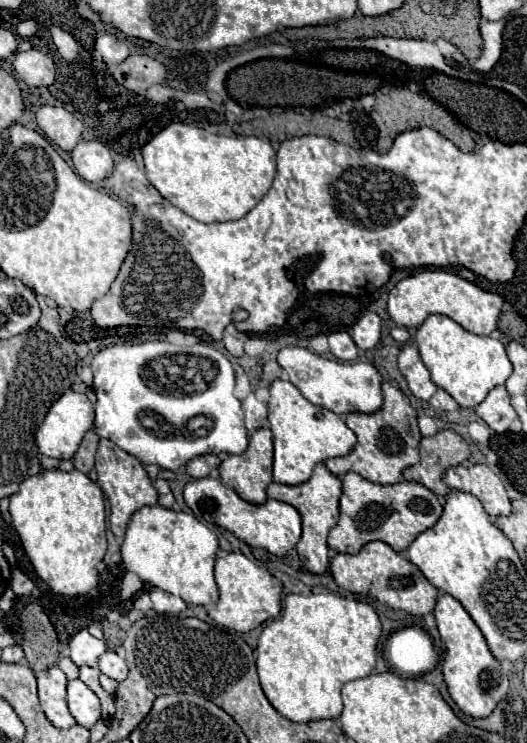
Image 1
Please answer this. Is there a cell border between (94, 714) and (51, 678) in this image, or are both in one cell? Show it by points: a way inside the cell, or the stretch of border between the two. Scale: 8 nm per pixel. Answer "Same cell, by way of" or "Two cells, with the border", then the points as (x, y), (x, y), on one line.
Two cells, with the border (69, 680), (67, 682), (67, 704), (70, 713), (74, 716), (74, 719), (76, 719), (77, 724)

